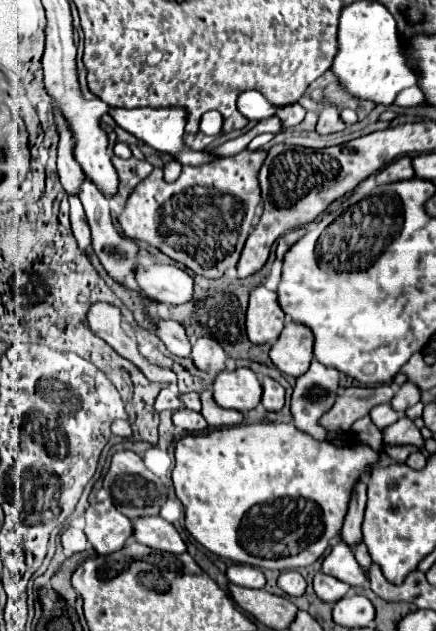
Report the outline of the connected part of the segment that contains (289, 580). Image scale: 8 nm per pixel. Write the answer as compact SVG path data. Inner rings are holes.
M287 570L287 572L281 572L279 580L277 580L279 588L291 596L301 596L301 592L305 592L305 578L297 572L297 570Z

